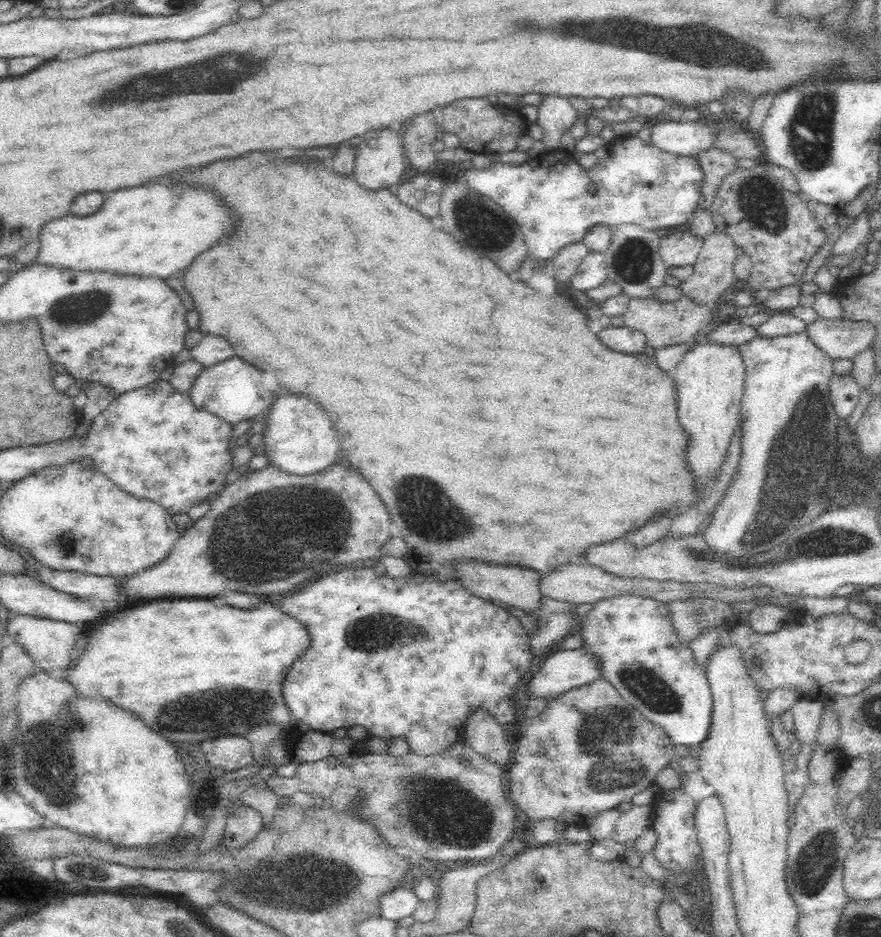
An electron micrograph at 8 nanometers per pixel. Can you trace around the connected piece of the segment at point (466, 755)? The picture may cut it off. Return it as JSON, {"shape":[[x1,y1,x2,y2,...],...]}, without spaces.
{"shape":[[460,744,454,750,448,750,438,756,420,757,407,754,403,757,394,757,389,752,382,754,370,754,362,750,355,750,354,758,346,758,342,766,337,766,340,759,334,760,331,755,328,758,316,762,299,763,294,776,272,776,266,779,278,796,292,796,297,791,305,792,313,797,324,797,331,794,336,784,344,784,350,774,346,774,348,768,356,770,354,776,358,778,359,788,366,788,368,796,364,804,364,815,370,815,376,819,378,826,384,826,384,836,392,840,396,846,407,846,412,850,418,850,430,860,444,860,444,862,457,861,478,863,493,858,501,851,504,844,515,839,515,825,518,816,516,804,509,798,507,789,507,768,488,762,481,754,478,754,468,744]]}

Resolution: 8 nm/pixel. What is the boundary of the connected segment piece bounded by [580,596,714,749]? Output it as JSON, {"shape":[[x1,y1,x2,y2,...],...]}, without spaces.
{"shape":[[634,596,602,599,588,613,580,632,584,647,604,657,604,678,648,720,659,724,675,745,684,744,690,749,699,749,700,744,710,738,714,700,707,675,696,664,690,647,682,646,673,638,662,602]]}

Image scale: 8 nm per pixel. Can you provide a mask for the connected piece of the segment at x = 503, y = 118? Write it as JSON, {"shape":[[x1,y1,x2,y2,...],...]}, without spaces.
{"shape":[[486,97,464,98,458,101,438,106,433,109,438,119,438,126,443,130,452,130,460,136,460,148,467,154,482,153,486,156,519,151,520,140,528,135,528,126,531,125,521,114,520,107,494,105]]}

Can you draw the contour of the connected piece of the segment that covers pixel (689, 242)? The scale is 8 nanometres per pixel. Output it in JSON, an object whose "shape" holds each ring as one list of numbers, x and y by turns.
{"shape":[[690,232,670,233,661,238,660,256,668,269,695,264,700,254,703,240]]}

